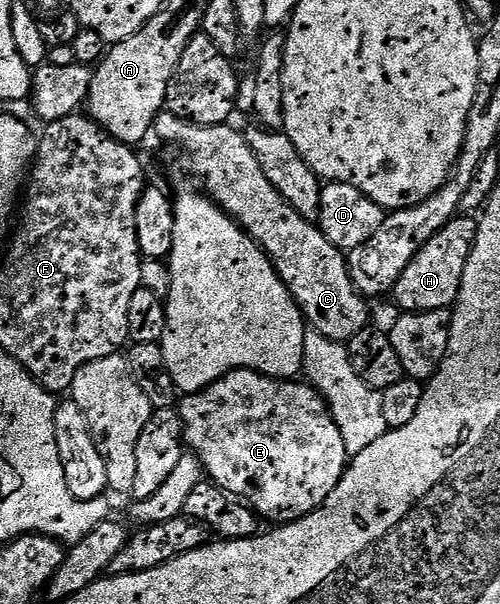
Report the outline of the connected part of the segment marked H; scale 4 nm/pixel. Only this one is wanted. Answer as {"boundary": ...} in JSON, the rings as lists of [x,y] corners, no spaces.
{"boundary":[[[457,216],[429,244],[409,260],[409,268],[401,272],[401,280],[397,280],[393,291],[393,299],[403,312],[429,312],[430,310],[446,310],[454,307],[459,301],[461,292],[461,276],[465,276],[465,264],[472,254],[473,244],[479,239],[477,228],[479,219],[475,216]]]}

